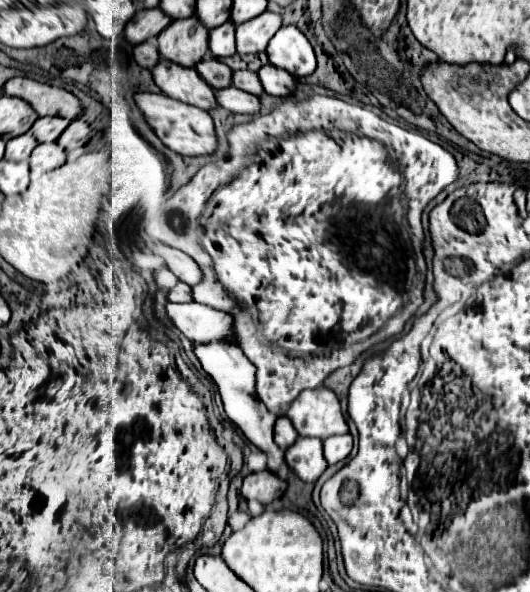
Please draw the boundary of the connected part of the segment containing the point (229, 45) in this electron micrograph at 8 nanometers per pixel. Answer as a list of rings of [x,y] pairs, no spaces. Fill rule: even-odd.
[[[227,20],[219,28],[209,32],[209,50],[213,56],[233,56],[235,54],[235,24]]]

